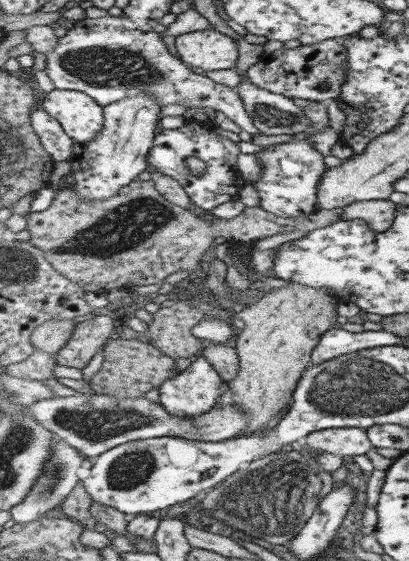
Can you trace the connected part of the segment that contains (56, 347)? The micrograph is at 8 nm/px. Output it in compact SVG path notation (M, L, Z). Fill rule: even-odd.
M52 319L40 326L34 334L37 350L46 350L57 355L74 336L77 327L73 319Z

